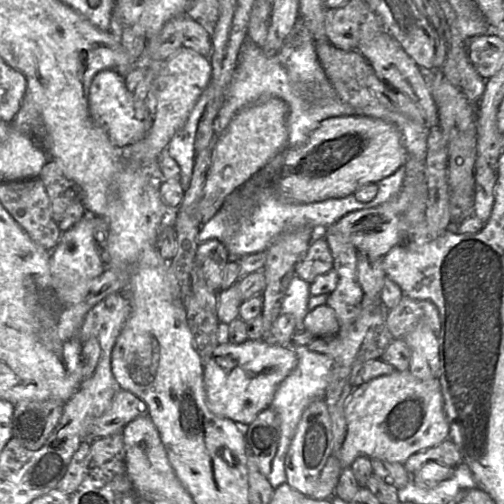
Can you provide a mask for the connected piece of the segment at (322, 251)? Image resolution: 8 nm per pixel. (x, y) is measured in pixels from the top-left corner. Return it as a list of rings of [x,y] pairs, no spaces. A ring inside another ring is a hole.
[[[318,238],[306,251],[306,256],[295,265],[295,274],[310,284],[317,277],[331,272],[334,268],[332,253],[324,238]]]

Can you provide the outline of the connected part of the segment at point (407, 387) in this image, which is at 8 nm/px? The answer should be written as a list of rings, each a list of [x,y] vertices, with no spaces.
[[[395,371],[353,389],[345,405],[345,419],[346,438],[340,450],[328,458],[310,496],[314,500],[332,498],[341,473],[360,456],[404,464],[411,455],[449,438],[438,378],[423,380],[410,371]]]

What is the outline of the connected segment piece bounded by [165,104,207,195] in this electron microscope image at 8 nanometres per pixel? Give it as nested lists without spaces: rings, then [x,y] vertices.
[[[205,105],[201,115],[198,109],[191,111],[184,126],[174,135],[165,151],[177,163],[180,169],[180,185],[183,195],[189,186],[195,164],[195,140],[200,120],[206,110]]]

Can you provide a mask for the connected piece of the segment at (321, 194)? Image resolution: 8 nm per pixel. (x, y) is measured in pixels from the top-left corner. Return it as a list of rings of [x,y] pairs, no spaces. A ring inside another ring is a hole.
[[[343,115],[329,117],[322,121],[318,128],[312,132],[307,141],[299,146],[287,146],[284,150],[273,157],[263,168],[261,168],[246,184],[242,185],[243,189],[247,189],[249,193],[264,193],[264,190],[273,191],[279,199],[290,201],[298,204],[309,204],[320,202],[331,198],[343,198],[354,194],[359,188],[369,183],[378,183],[380,180],[391,175],[397,168],[404,165],[407,160],[408,152],[404,145],[402,133],[399,128],[386,120],[371,117],[367,115]]]

